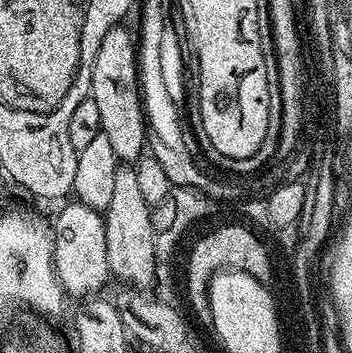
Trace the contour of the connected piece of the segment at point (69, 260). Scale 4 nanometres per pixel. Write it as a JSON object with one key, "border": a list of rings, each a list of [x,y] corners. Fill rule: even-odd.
{"border":[[[79,202],[63,203],[58,217],[53,217],[54,269],[62,283],[67,297],[89,298],[103,291],[106,283],[111,283],[108,266],[108,242],[106,241],[106,221],[103,213],[92,210]]]}

